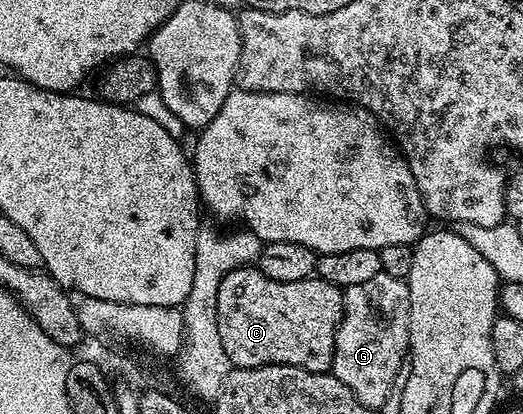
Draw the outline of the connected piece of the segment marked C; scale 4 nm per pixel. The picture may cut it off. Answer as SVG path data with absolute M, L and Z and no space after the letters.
M254 265L239 267L227 271L220 276L218 293L216 294L216 308L218 309L218 333L222 333L222 349L226 349L226 357L233 367L265 367L266 365L290 365L307 371L328 371L332 365L332 346L336 343L336 334L340 328L340 319L344 316L344 292L341 288L322 281L319 277L303 279L302 281L270 281L264 273Z

